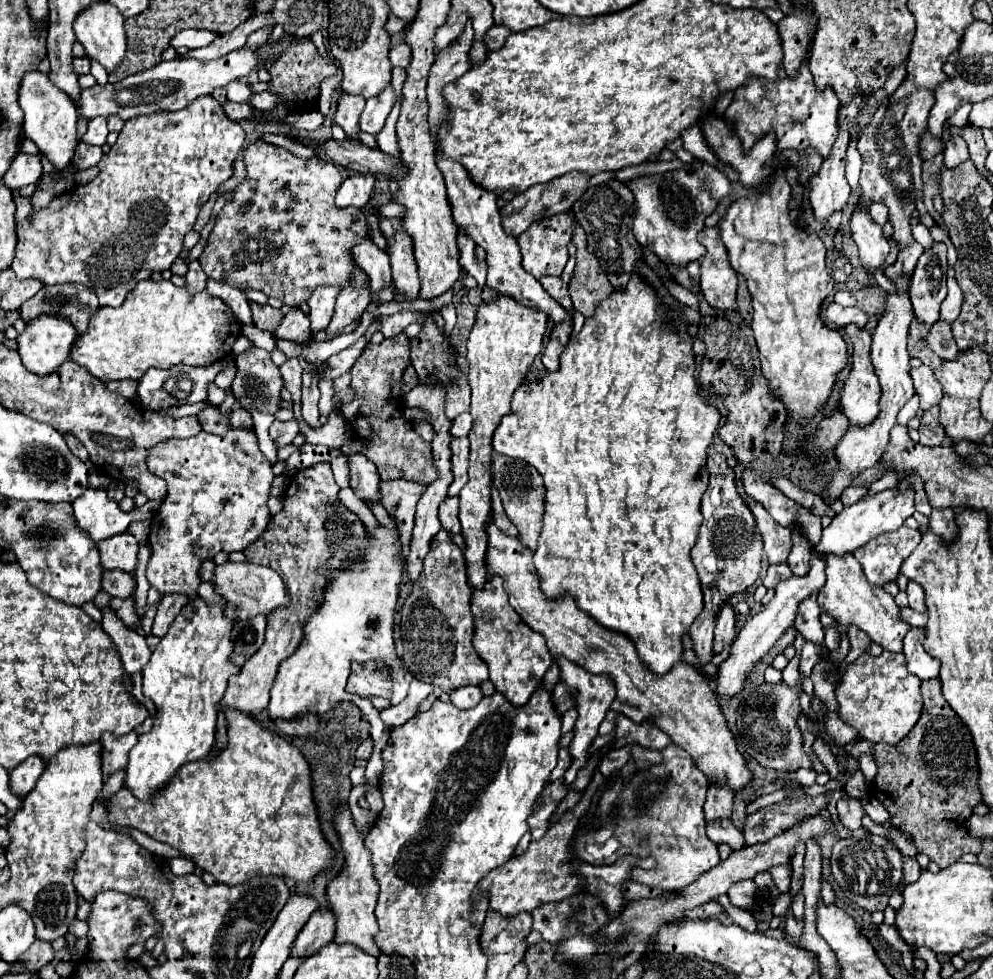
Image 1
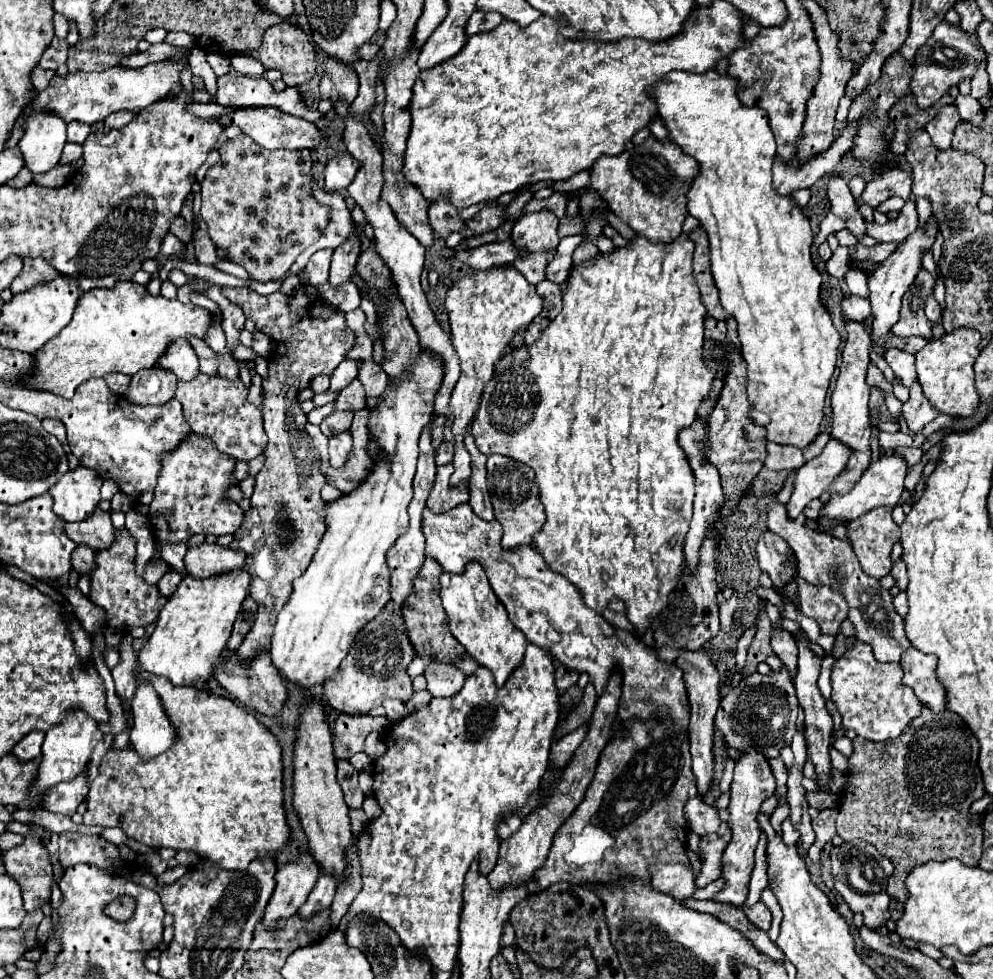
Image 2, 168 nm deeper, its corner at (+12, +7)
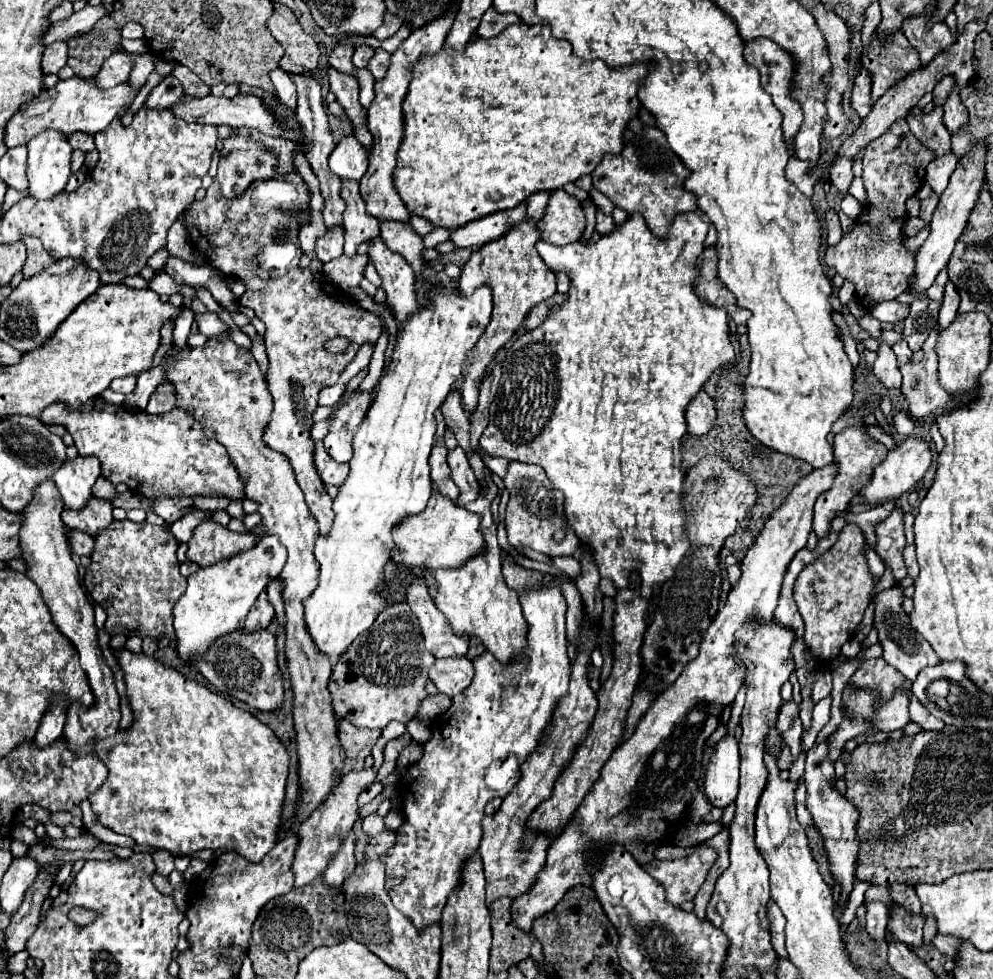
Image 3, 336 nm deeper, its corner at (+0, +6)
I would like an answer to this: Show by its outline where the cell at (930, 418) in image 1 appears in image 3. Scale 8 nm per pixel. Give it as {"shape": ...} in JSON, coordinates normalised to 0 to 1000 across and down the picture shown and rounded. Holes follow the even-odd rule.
{"shape":[[[914,298],[908,299],[902,306],[909,311],[917,311],[921,306],[933,306],[935,308],[935,321],[941,325],[941,335],[939,339],[935,341],[933,349],[931,349],[931,364],[924,372],[906,372],[906,380],[908,380],[908,402],[910,407],[914,409],[914,421],[920,425],[920,427],[933,427],[933,425],[939,425],[947,419],[951,419],[953,411],[957,409],[957,402],[947,394],[945,390],[945,364],[943,364],[943,345],[945,345],[945,317],[947,317],[947,308],[941,308],[937,306],[933,301],[918,301]]]}

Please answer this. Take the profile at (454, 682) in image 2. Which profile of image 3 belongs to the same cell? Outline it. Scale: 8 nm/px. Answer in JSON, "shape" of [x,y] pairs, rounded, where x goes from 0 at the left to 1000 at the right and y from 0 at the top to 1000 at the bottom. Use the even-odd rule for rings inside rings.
{"shape":[[[455,670],[455,672],[443,672],[433,682],[433,695],[439,699],[439,703],[457,713],[463,709],[471,699],[475,697],[477,682],[475,676],[469,670]]]}

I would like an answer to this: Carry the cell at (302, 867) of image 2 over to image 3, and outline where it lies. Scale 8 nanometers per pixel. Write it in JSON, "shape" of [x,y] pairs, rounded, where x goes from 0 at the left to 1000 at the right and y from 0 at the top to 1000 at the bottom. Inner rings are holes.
{"shape":[[[377,784],[350,789],[348,793],[342,795],[342,801],[338,801],[338,805],[334,805],[330,815],[314,829],[314,834],[310,834],[310,838],[306,838],[302,842],[302,846],[300,846],[302,864],[300,864],[300,870],[296,876],[296,885],[294,885],[294,889],[298,893],[298,903],[296,903],[298,907],[312,903],[318,895],[322,895],[326,891],[334,872],[338,872],[338,866],[342,866],[342,858],[354,848],[354,844],[361,836],[363,809],[377,799],[379,799],[379,787]]]}

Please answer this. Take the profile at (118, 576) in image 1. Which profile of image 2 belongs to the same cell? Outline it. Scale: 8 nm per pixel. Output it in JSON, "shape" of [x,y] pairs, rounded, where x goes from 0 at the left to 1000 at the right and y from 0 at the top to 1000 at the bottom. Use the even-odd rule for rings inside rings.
{"shape":[[[77,559],[77,563],[73,565],[73,579],[79,585],[91,587],[97,579],[97,563],[93,563],[91,559]]]}

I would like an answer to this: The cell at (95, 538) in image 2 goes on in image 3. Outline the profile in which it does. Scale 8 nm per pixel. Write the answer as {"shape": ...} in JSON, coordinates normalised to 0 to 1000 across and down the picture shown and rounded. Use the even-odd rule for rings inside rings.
{"shape":[[[93,507],[89,515],[83,521],[64,521],[62,533],[66,539],[89,543],[91,547],[97,547],[103,539],[107,539],[113,533],[113,515],[109,511],[99,511]]]}

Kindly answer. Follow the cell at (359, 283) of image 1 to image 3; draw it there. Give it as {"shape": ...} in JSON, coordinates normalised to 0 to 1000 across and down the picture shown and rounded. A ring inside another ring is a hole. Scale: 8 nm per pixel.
{"shape":[[[344,184],[344,194],[342,194],[344,204],[348,206],[346,215],[346,235],[348,235],[348,249],[346,249],[346,259],[356,261],[359,253],[365,247],[371,247],[375,241],[383,239],[383,229],[379,223],[369,219],[369,208],[361,196],[361,186],[359,184]]]}

